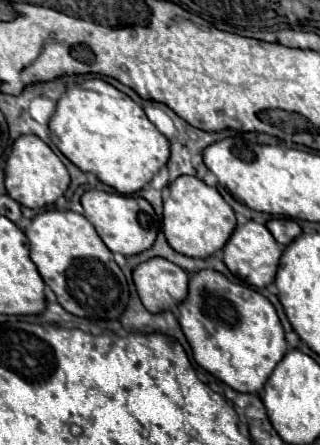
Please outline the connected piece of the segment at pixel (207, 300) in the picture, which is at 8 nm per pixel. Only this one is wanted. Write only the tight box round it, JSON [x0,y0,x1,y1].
[177,269,287,393]

